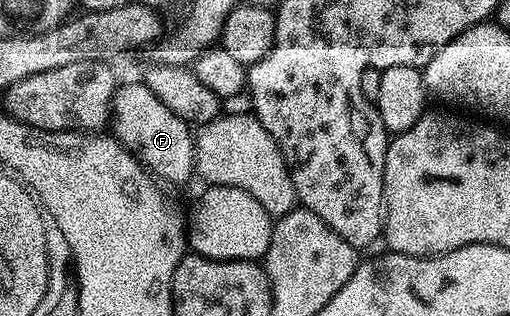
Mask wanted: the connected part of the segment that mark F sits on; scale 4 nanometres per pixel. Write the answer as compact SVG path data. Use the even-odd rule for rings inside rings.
M121 81L117 85L112 97L110 130L116 141L123 144L161 183L173 182L180 186L194 178L196 139L193 127L174 116L174 112L170 112L170 108L166 108L166 104L162 104L162 100L158 100L143 81Z

